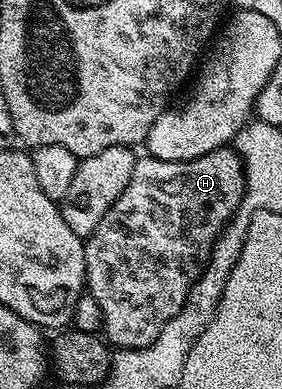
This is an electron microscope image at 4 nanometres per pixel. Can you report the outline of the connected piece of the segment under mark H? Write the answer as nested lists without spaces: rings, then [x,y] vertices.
[[[223,147],[198,159],[167,161],[137,156],[134,175],[126,191],[102,215],[102,223],[84,241],[84,280],[87,296],[98,303],[104,320],[103,336],[109,346],[144,349],[186,303],[192,284],[199,279],[212,256],[212,247],[231,221],[244,198],[244,164],[235,148]]]

